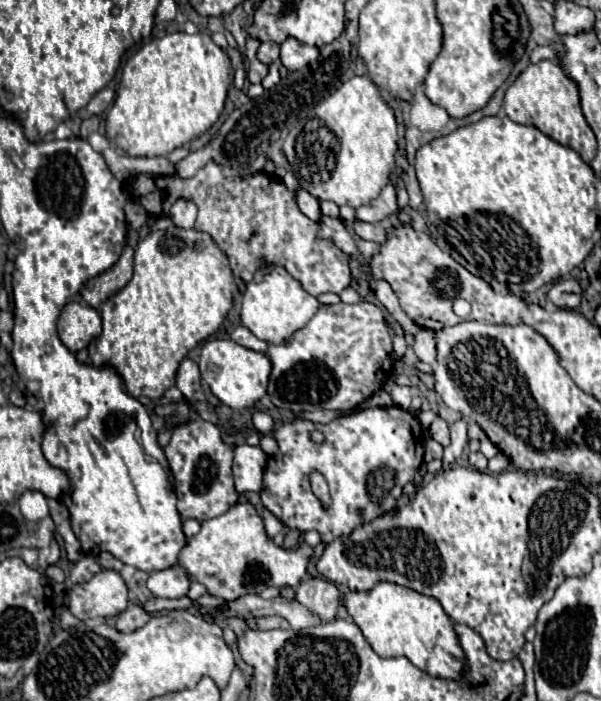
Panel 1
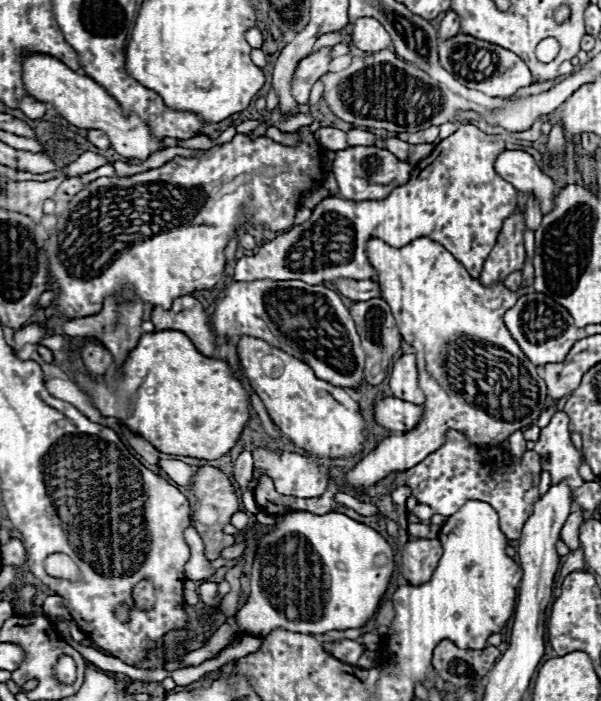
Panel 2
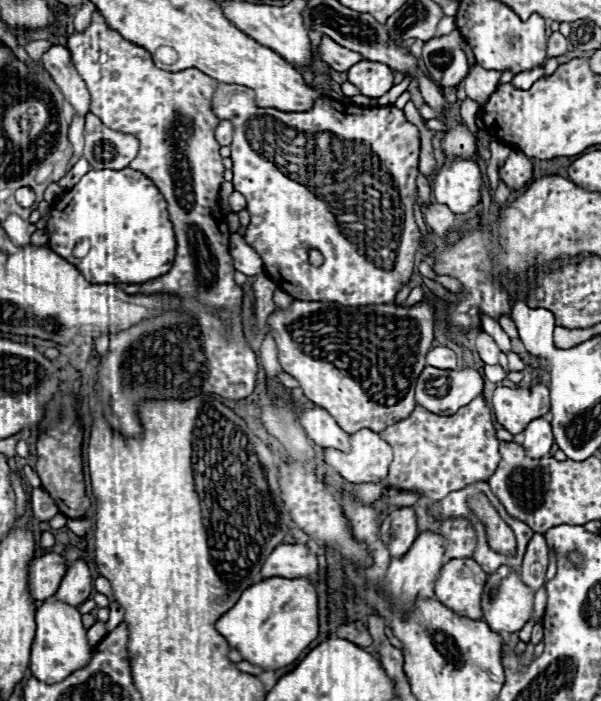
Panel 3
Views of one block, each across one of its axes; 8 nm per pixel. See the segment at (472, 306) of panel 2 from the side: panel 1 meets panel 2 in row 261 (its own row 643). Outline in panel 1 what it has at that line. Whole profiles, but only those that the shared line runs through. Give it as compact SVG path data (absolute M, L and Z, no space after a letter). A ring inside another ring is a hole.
M378 582L372 590L344 594L344 606L378 656L404 656L416 668L438 678L460 676L460 670L464 668L464 652L460 650L450 616L436 598L392 582Z

